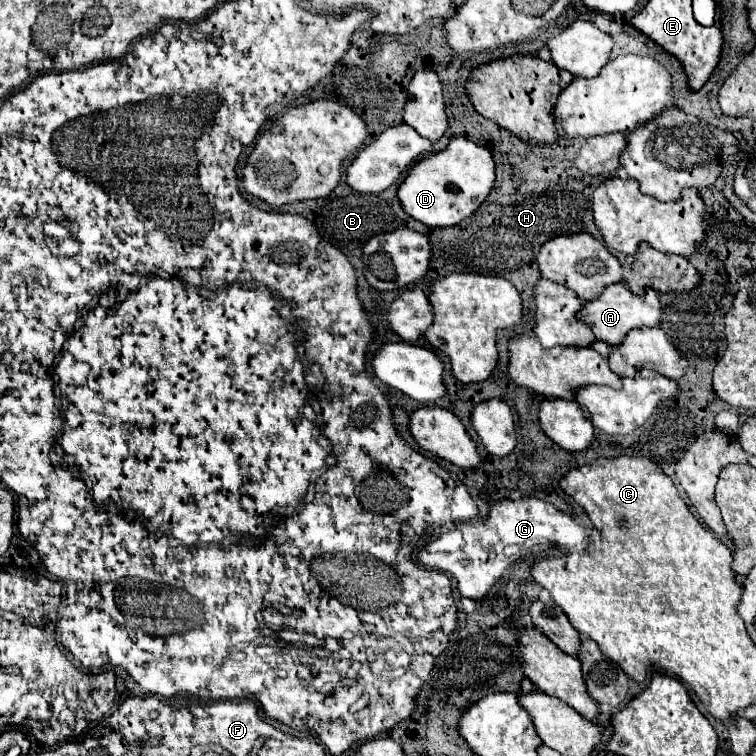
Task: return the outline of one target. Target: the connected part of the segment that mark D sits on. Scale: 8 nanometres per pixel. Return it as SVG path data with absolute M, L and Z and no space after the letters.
M453 138L445 150L423 158L409 170L407 178L397 188L397 198L413 220L431 228L443 228L455 226L471 216L489 194L493 182L495 162L489 148L477 146L467 138Z

